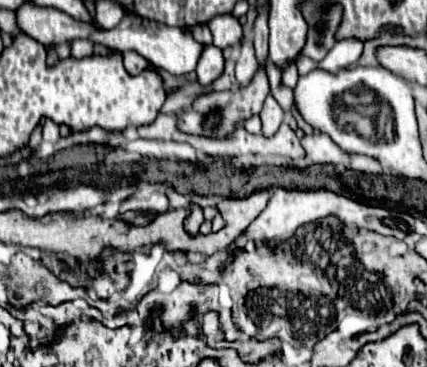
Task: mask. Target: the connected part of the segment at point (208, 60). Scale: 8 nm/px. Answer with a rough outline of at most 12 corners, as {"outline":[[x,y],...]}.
{"outline":[[213,44],[205,46],[195,70],[197,82],[209,86],[221,76],[225,60]]}

